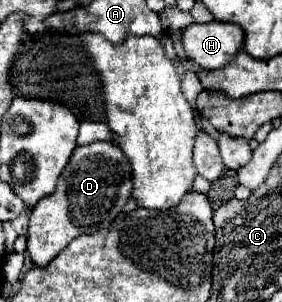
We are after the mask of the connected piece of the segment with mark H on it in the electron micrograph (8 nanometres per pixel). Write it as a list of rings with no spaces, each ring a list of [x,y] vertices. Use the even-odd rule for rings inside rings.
[[[209,22],[209,24],[189,24],[183,30],[183,46],[189,60],[205,70],[215,70],[225,66],[241,50],[243,30],[237,24]]]

